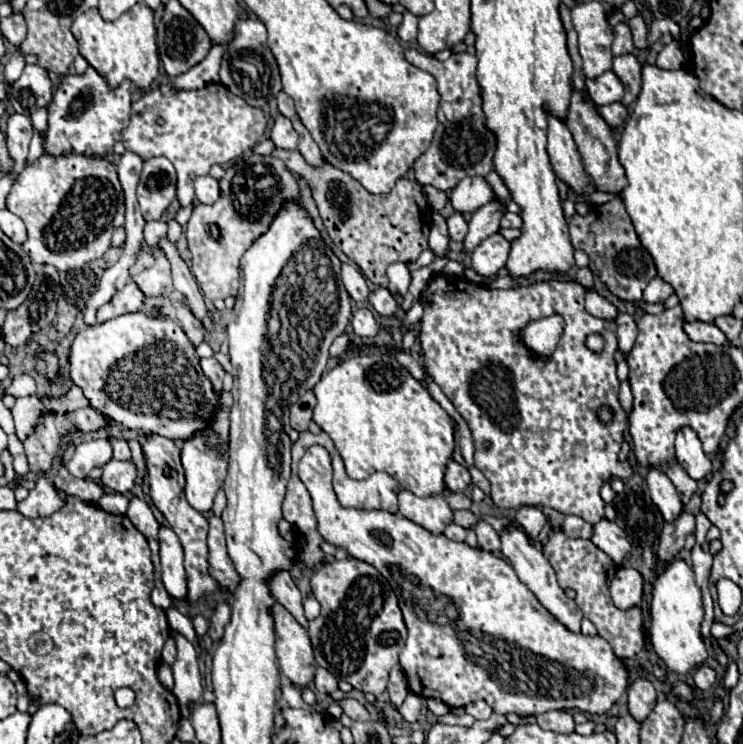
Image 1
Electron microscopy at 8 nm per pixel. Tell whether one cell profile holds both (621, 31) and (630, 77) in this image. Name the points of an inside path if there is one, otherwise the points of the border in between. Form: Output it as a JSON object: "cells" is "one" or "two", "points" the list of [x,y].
{"cells":"two","points":[[613,58],[620,57],[620,55],[634,54]]}

